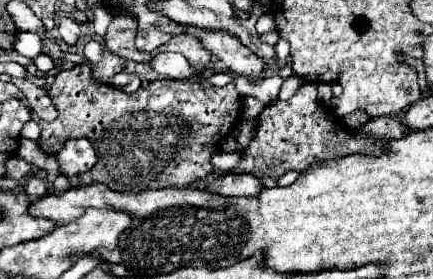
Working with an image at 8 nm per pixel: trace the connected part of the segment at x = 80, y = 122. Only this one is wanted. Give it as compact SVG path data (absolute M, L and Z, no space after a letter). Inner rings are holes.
M88 64L62 70L58 72L48 92L58 110L58 118L52 122L36 120L42 130L38 144L48 154L56 154L62 148L62 144L70 138L84 136L94 144L98 154L98 164L90 172L70 178L72 186L100 182L116 192L144 192L144 190L158 190L158 188L172 188L172 186L190 186L194 180L200 180L214 170L214 166L210 164L210 156L216 152L216 146L220 144L220 140L234 128L242 98L232 82L228 82L222 88L208 88L208 92L204 92L204 88L194 84L194 86L188 86L184 96L182 96L182 86L172 88L174 94L168 94L168 92L170 90L166 86L160 86L158 82L154 82L154 92L152 88L150 90L146 88L146 92L140 88L138 92L128 94L120 88L94 82L90 76Z

